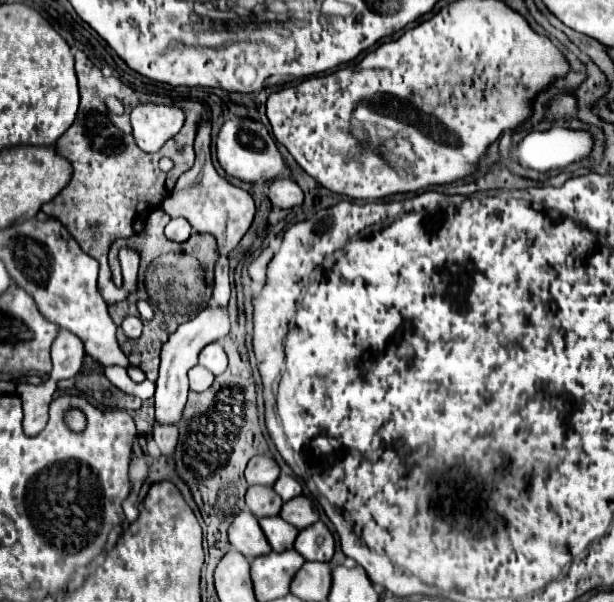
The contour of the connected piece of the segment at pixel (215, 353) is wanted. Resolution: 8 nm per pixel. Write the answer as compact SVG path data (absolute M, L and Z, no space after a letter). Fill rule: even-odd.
M214 342L214 344L208 344L208 346L202 348L198 362L200 362L202 366L206 366L212 374L218 376L218 374L222 374L222 372L226 370L226 366L228 366L228 356L226 356L222 344L220 344L220 342Z

